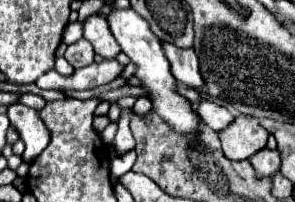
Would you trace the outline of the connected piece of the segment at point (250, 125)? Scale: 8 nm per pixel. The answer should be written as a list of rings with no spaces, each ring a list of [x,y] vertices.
[[[237,117],[219,135],[223,153],[231,161],[243,161],[261,151],[267,145],[267,137],[269,133],[257,123],[255,117]]]

